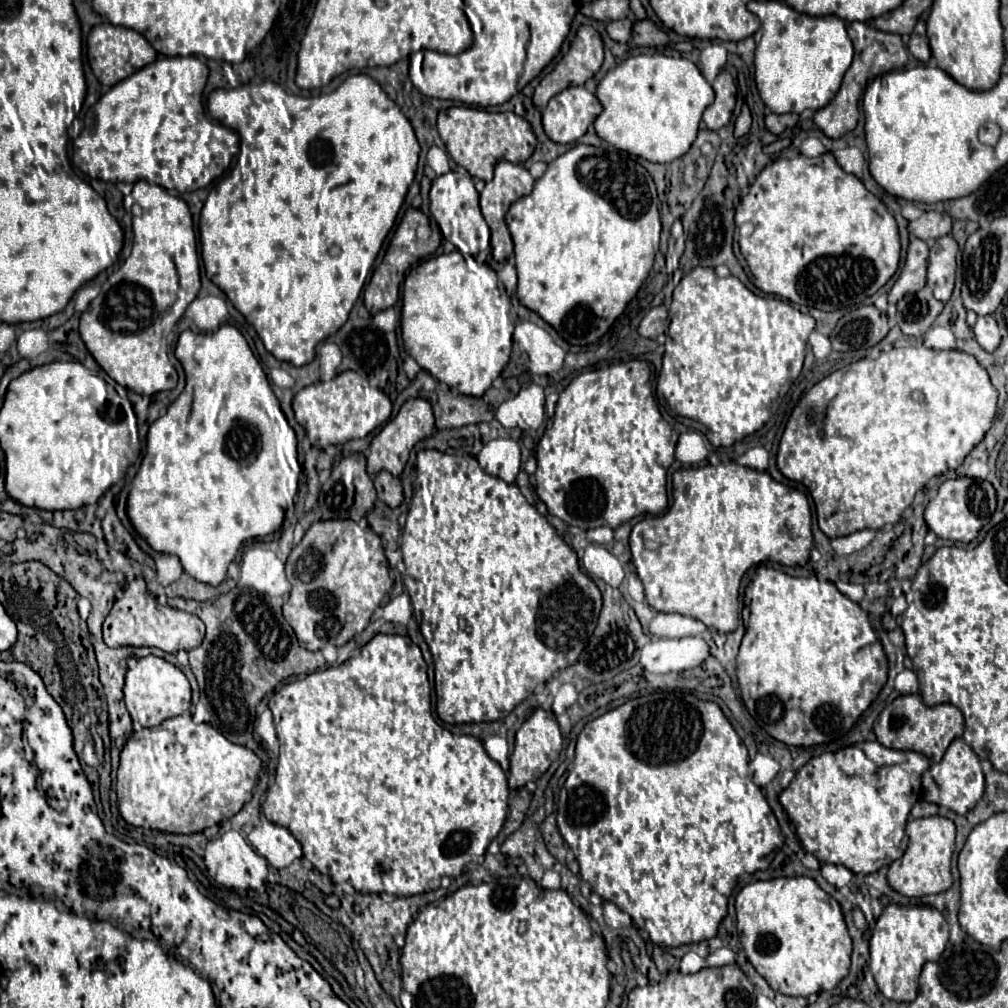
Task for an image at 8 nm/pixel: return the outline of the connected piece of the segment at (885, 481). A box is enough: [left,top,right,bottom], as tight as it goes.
[778,340,998,538]

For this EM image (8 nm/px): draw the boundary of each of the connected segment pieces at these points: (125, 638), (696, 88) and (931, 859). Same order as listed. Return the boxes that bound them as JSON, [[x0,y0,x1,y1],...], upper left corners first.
[[104,578,204,654],[594,54,714,164],[888,816,956,896]]

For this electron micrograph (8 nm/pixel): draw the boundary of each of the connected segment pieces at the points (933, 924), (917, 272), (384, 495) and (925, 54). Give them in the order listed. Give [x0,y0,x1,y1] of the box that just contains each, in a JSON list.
[[870,906,948,1002],[888,238,928,304],[374,472,402,508],[906,20,930,62]]

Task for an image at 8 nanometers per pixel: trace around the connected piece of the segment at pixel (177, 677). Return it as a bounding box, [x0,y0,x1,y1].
[124,656,192,726]

